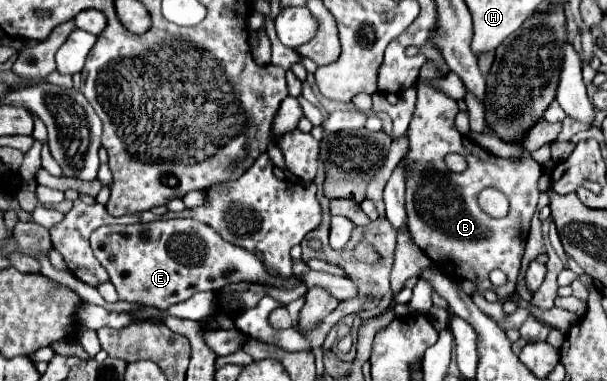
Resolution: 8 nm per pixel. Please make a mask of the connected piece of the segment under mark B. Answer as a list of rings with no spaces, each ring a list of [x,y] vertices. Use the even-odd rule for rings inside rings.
[[[427,61],[421,67],[419,73],[419,83],[417,83],[417,107],[415,107],[415,115],[411,119],[409,125],[409,169],[407,169],[407,217],[409,217],[409,225],[411,225],[411,237],[413,241],[421,247],[421,251],[433,261],[433,267],[437,267],[439,271],[451,275],[455,281],[473,281],[477,291],[471,295],[473,303],[487,313],[491,319],[495,321],[503,321],[507,317],[507,313],[503,311],[503,301],[497,303],[489,303],[485,301],[483,293],[487,289],[495,291],[499,295],[499,299],[507,299],[513,291],[515,291],[515,283],[519,277],[519,269],[521,269],[521,259],[523,259],[523,251],[525,251],[525,237],[521,237],[521,233],[529,231],[529,223],[531,217],[535,213],[537,207],[537,199],[539,199],[539,177],[543,175],[543,167],[533,161],[531,153],[525,149],[521,153],[521,157],[517,159],[501,159],[495,157],[487,151],[483,151],[479,145],[475,145],[469,137],[461,135],[455,129],[455,115],[457,115],[457,103],[455,99],[447,97],[443,91],[439,91],[437,87],[433,87],[427,81],[435,81],[443,77],[443,73],[437,69],[435,61]],[[447,153],[459,153],[465,157],[467,161],[467,169],[463,173],[451,173],[445,167],[443,157]],[[485,187],[495,187],[499,191],[503,191],[509,199],[509,213],[501,219],[493,219],[489,217],[477,203],[477,195],[485,189]],[[493,269],[501,269],[507,275],[507,285],[503,287],[493,287],[489,281],[489,273]]]

